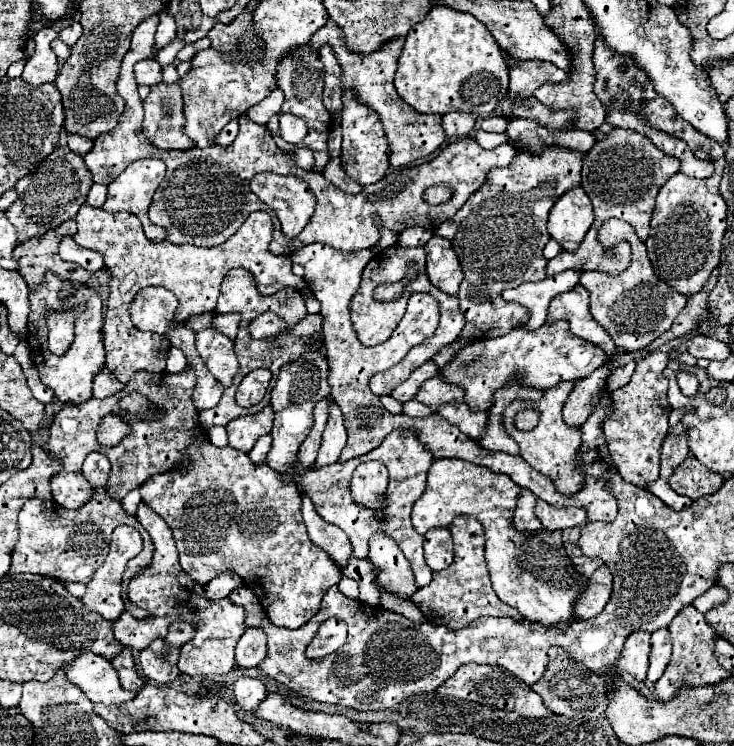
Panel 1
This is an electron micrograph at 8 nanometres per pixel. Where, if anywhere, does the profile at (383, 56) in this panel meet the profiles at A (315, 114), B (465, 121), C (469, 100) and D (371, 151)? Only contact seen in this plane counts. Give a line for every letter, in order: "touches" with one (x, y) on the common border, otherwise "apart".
A: touches (312, 48)
B: touches (442, 127)
C: touches (399, 94)
D: touches (378, 119)

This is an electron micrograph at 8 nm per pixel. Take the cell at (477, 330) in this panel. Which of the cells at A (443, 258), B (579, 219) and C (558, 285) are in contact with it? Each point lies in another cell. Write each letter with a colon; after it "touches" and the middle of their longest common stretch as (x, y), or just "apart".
A: touches (457, 258)
B: touches (553, 205)
C: touches (518, 302)

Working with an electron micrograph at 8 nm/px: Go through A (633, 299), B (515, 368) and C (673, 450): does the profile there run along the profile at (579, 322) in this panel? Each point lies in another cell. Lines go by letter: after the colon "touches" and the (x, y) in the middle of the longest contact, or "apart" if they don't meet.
A: touches (596, 320)
B: touches (581, 338)
C: apart

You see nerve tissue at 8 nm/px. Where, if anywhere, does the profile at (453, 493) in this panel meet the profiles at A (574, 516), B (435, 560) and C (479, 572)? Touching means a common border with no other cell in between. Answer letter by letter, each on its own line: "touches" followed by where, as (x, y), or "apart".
A: touches (551, 530)
B: touches (435, 527)
C: touches (486, 564)

